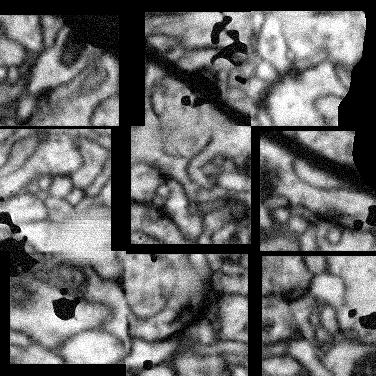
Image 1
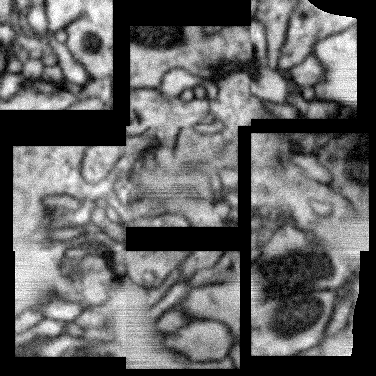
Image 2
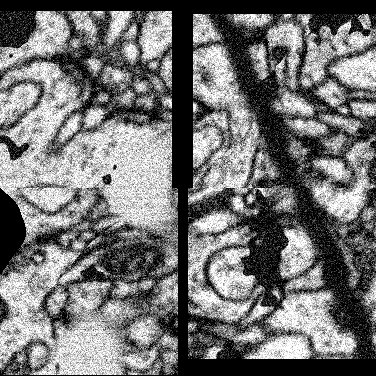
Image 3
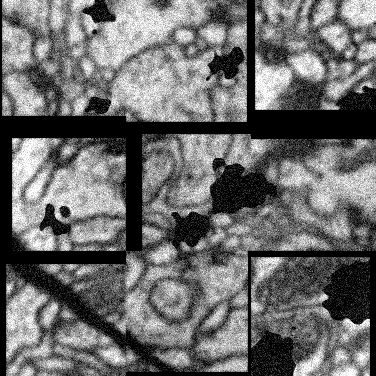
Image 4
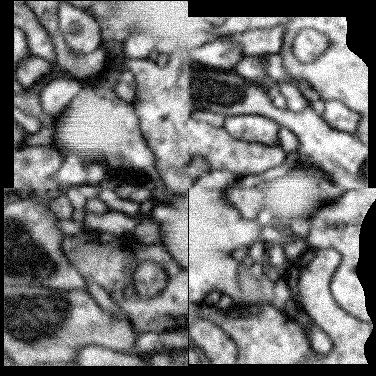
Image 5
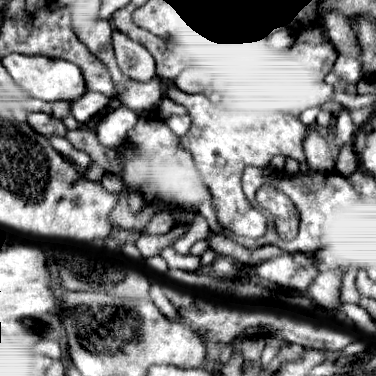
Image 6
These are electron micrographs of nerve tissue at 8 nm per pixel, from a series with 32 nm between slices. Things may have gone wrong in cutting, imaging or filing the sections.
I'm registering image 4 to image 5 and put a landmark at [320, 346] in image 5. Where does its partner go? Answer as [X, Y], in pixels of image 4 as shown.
[33, 197]

